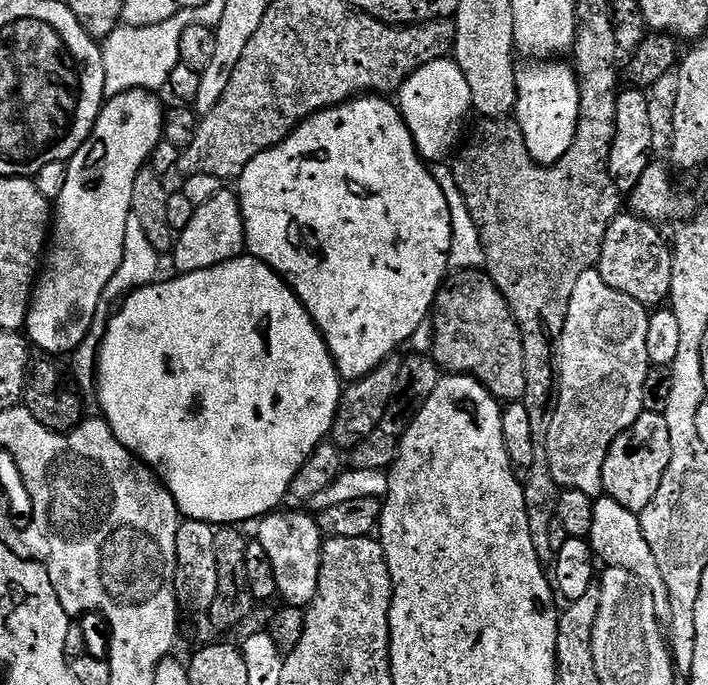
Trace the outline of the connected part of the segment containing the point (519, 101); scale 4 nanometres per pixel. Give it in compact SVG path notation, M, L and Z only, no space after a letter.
M548 58L543 62L528 62L519 69L516 74L516 110L514 119L518 125L519 135L522 137L522 148L531 156L537 164L551 166L558 163L570 150L570 146L576 137L576 127L580 121L580 81L576 75L576 69L571 63L560 64L559 59Z

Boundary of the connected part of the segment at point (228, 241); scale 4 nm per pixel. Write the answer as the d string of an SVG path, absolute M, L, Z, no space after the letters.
M235 191L220 192L210 202L196 209L190 226L179 233L174 249L177 273L197 272L218 266L227 260L234 260L245 251L244 219L240 209L240 198Z

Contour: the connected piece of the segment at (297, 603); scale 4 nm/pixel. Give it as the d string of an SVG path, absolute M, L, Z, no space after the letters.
M277 510L259 521L257 541L270 554L274 566L274 582L279 599L287 607L307 609L318 590L320 577L320 555L324 549L325 537L316 525L316 516L304 512Z

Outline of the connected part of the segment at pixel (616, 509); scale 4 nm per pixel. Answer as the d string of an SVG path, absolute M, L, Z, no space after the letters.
M597 499L594 503L594 526L590 543L595 559L601 565L630 570L630 574L643 580L652 592L656 613L661 618L668 617L670 598L666 594L666 582L662 582L662 570L658 570L654 550L650 550L650 542L646 542L646 534L642 534L642 526L637 513L626 510L626 506L618 506L618 502L613 500Z

